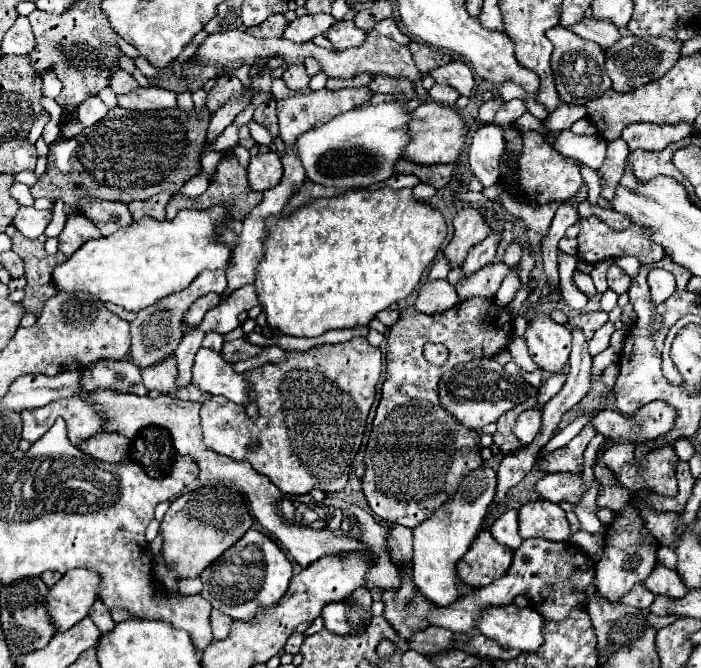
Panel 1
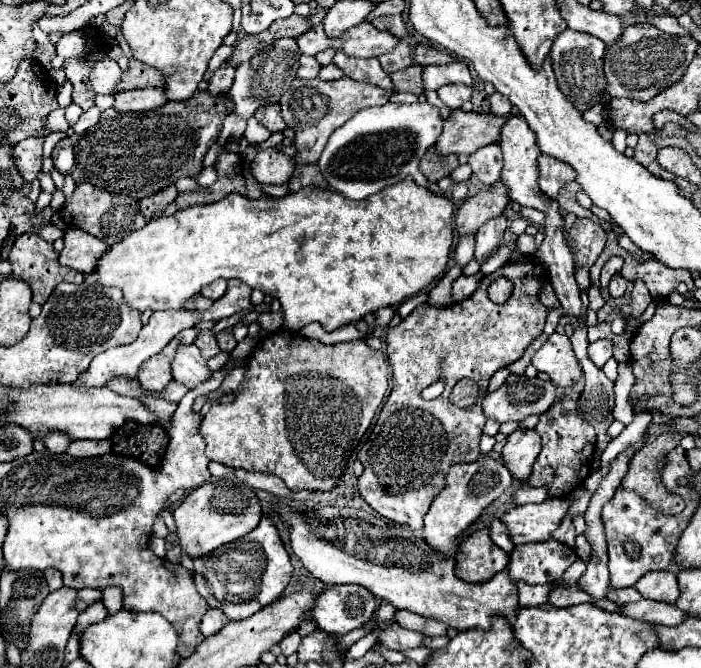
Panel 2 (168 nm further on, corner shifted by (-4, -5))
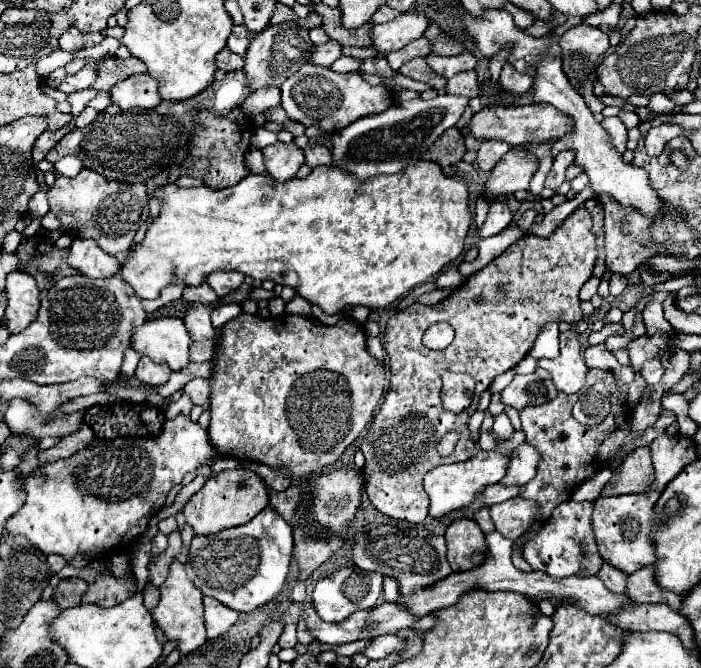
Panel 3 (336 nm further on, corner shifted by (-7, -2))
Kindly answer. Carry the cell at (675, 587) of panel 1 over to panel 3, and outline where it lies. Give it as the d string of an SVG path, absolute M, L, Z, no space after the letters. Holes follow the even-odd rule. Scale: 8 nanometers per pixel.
M643 567L631 575L627 575L627 589L625 595L633 603L665 603L671 609L679 611L681 607L681 595L663 591L653 577L653 567Z

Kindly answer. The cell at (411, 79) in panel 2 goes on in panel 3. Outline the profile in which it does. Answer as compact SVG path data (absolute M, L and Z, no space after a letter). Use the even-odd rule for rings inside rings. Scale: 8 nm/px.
M415 57L413 61L407 61L407 63L399 69L399 73L401 73L401 75L407 75L407 77L411 77L411 79L415 79L415 81L429 83L429 87L433 87L433 89L437 89L437 91L443 91L443 89L445 89L445 83L447 83L447 79L441 77L441 75L437 75L437 73L425 63L423 57Z

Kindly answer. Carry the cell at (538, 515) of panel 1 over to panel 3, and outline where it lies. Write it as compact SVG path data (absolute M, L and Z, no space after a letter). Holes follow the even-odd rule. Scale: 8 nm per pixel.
M513 497L493 505L489 511L495 529L511 541L517 541L529 527L535 525L535 501Z

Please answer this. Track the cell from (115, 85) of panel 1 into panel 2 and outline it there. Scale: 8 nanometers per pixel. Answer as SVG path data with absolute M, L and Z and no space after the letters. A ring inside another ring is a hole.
M108 58L96 64L96 68L92 68L90 88L98 94L116 94L116 86L120 84L120 80L122 80L120 66L116 64L116 60Z

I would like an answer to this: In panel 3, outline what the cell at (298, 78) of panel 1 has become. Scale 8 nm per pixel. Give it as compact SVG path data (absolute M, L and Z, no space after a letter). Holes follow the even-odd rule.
M329 39L327 43L323 45L317 45L313 55L311 55L311 63L313 65L323 65L323 67L329 67L335 59L339 59L341 55L341 45L333 39Z

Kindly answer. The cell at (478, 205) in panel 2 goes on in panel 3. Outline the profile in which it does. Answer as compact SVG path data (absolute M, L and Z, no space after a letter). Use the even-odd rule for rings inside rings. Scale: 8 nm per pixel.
M511 147L489 175L487 189L493 195L509 195L519 189L529 189L529 181L537 169L537 157L525 147Z

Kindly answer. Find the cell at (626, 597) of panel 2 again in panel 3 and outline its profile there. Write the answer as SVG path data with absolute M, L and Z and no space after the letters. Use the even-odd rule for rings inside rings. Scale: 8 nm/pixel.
M603 563L601 569L599 569L599 573L597 573L597 577L605 583L607 591L611 591L611 593L615 593L615 595L625 593L625 587L627 587L627 575L625 575L623 571L615 569L613 565Z

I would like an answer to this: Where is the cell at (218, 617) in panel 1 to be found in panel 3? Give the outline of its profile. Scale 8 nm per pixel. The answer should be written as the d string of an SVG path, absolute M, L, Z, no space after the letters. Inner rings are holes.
M205 595L203 603L205 603L205 627L209 639L223 635L237 621L237 611L229 609L221 601L215 601L215 597Z

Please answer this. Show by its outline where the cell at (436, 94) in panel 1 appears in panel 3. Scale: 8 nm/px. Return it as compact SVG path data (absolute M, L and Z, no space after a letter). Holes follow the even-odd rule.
M463 71L447 81L447 93L449 95L465 95L465 97L477 97L479 85L475 71Z

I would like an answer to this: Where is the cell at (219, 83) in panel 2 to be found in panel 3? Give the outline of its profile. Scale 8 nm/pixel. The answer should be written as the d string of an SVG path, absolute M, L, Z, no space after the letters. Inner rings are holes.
M223 49L223 51L217 53L217 67L219 67L221 71L225 71L225 73L235 71L235 69L243 69L243 65L245 65L243 57L231 53L229 49Z

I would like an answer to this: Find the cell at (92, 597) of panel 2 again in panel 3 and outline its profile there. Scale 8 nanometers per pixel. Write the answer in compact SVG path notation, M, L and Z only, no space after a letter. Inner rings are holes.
M79 577L61 579L59 585L53 589L53 599L59 603L59 607L73 607L81 603L81 595L87 591L87 583Z

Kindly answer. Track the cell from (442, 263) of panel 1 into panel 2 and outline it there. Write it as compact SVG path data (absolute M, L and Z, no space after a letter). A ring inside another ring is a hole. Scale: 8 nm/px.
M462 236L454 250L454 260L458 266L466 266L472 258L474 258L474 236Z

